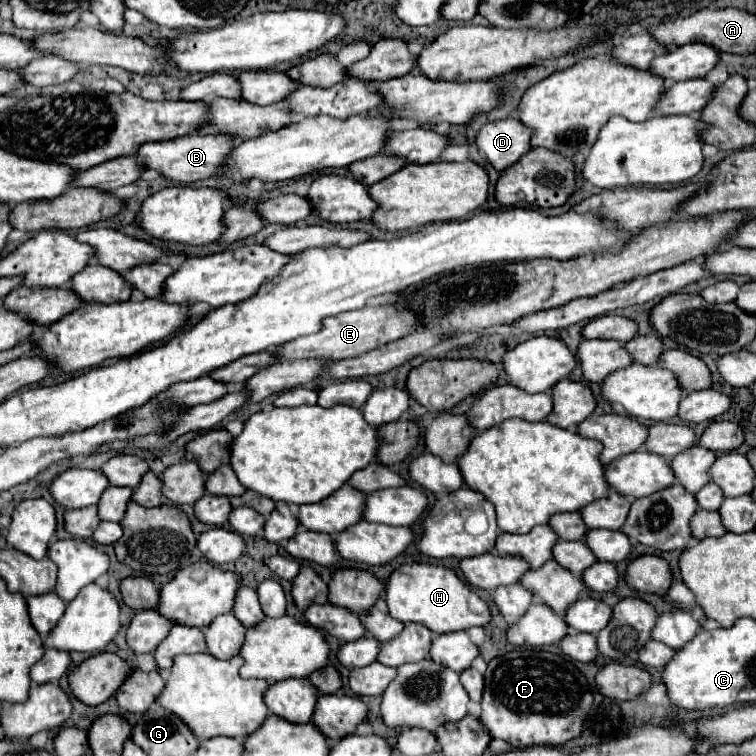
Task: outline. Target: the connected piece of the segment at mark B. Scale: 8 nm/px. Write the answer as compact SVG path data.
M186 134L166 142L146 142L142 144L142 148L138 148L136 158L146 170L158 170L168 180L190 184L196 180L210 178L214 172L218 172L218 168L222 168L222 162L232 148L234 148L234 138L230 136Z

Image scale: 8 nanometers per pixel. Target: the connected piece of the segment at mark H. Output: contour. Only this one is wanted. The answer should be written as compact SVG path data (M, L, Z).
M404 564L392 572L386 586L386 602L390 616L406 622L420 622L436 634L468 630L472 626L486 626L490 622L490 606L476 592L472 592L454 570L440 564Z

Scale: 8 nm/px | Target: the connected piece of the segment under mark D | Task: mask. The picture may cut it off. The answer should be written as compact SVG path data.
M514 118L488 122L476 134L476 146L484 158L502 172L530 150L530 128Z

